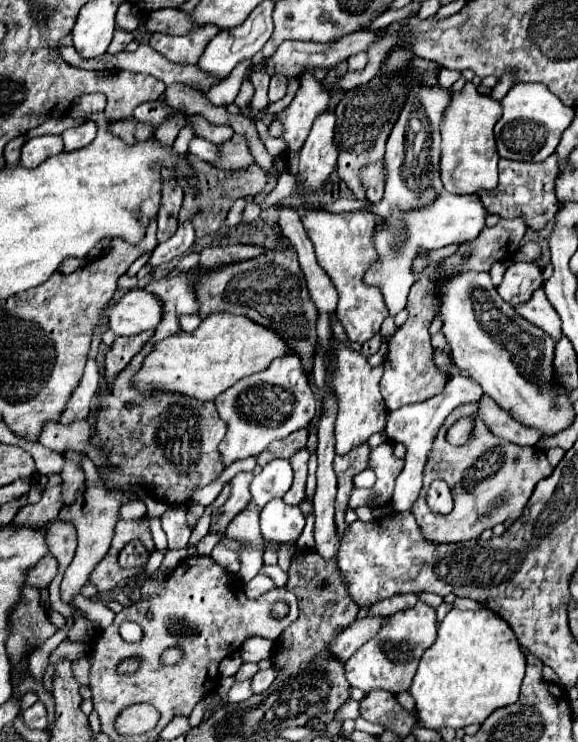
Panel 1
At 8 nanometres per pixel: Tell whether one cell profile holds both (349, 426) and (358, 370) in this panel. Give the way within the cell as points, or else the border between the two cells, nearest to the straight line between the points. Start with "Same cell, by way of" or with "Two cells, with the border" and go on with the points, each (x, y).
Same cell, by way of (358, 398)

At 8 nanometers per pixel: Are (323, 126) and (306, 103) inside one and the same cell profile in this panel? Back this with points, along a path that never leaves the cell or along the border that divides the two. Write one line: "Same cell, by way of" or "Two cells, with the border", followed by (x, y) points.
Two cells, with the border (299, 153), (309, 135), (315, 118), (326, 109)

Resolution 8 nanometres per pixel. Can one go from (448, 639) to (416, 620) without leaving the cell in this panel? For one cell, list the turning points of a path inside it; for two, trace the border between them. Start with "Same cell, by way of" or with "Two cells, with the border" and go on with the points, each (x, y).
Two cells, with the border (409, 691), (409, 688), (413, 683), (413, 678), (415, 677), (417, 668), (419, 667), (419, 662), (421, 661), (423, 654), (437, 641), (439, 621)

